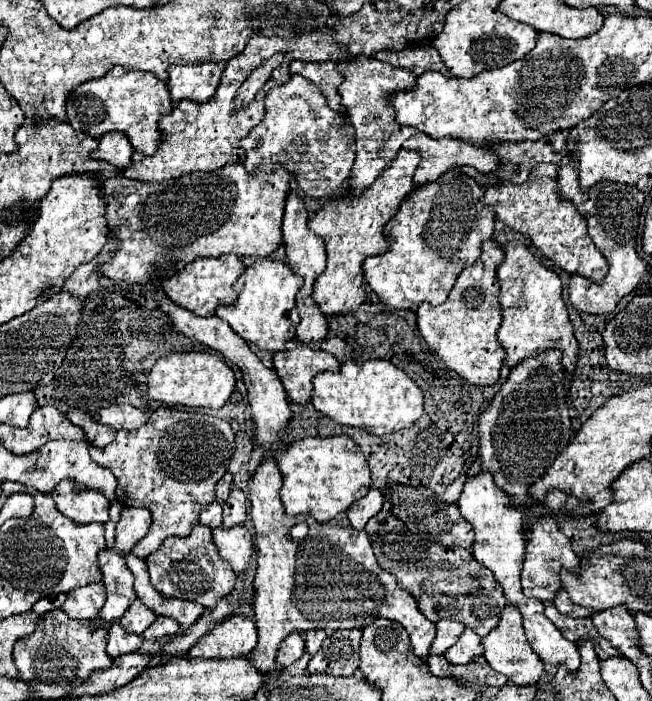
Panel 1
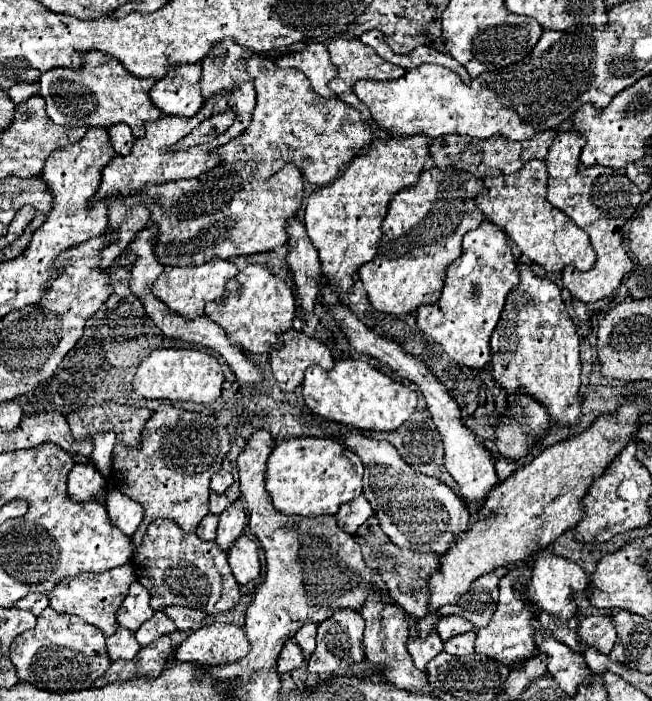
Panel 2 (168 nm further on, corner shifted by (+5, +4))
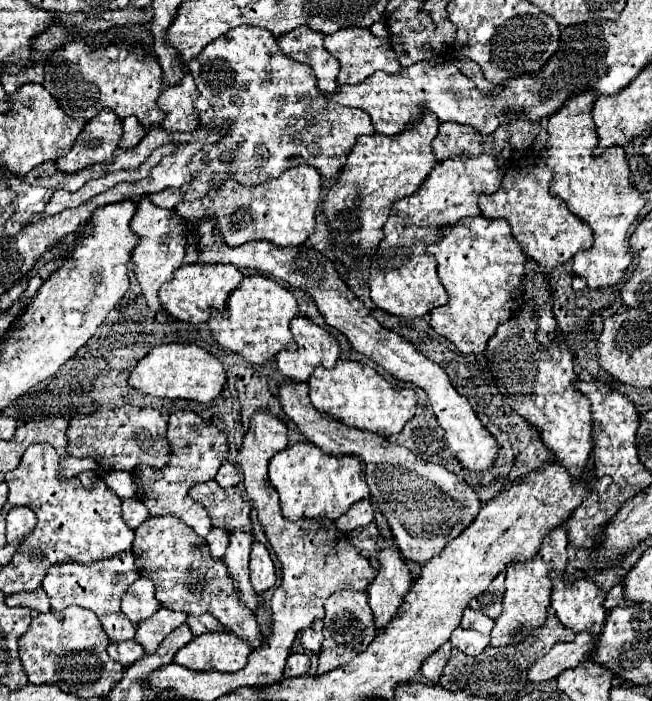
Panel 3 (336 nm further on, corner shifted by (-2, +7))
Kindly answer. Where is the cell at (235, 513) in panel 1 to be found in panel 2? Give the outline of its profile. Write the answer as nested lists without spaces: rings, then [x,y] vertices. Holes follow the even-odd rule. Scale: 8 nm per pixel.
[[[233,503],[231,509],[219,515],[219,529],[215,541],[221,547],[221,551],[227,553],[229,547],[233,547],[233,543],[243,535],[243,529],[245,529],[245,513],[237,503]]]

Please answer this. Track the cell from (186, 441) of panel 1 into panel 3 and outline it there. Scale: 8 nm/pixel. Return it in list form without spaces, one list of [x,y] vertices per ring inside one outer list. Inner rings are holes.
[[[176,410],[168,418],[168,434],[166,440],[172,448],[170,462],[156,470],[150,466],[138,466],[132,472],[132,480],[138,484],[138,498],[142,504],[148,508],[150,516],[162,516],[170,514],[180,518],[184,524],[194,528],[198,536],[206,536],[212,528],[208,510],[204,510],[202,504],[194,502],[188,494],[188,490],[198,484],[198,482],[208,482],[214,480],[218,468],[222,462],[228,458],[228,440],[222,430],[218,430],[212,422],[202,420],[196,412],[186,412],[186,410]]]

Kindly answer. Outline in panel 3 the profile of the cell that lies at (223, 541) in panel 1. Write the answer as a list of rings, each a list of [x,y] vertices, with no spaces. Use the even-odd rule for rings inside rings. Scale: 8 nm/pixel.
[[[254,542],[250,552],[250,580],[256,592],[264,592],[276,584],[274,562],[264,544]]]

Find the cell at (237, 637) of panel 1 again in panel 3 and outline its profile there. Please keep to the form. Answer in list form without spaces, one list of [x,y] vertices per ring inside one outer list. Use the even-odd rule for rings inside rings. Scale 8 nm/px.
[[[206,632],[188,642],[176,656],[174,662],[192,670],[220,670],[236,672],[248,662],[252,646],[248,640],[238,638],[234,632]]]

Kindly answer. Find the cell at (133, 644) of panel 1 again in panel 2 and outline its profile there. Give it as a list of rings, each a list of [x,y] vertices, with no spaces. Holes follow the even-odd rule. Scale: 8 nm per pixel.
[[[119,627],[115,635],[107,637],[107,653],[109,653],[111,661],[117,661],[117,659],[131,661],[139,653],[139,649],[141,647],[135,641],[135,633],[127,631],[123,627]]]

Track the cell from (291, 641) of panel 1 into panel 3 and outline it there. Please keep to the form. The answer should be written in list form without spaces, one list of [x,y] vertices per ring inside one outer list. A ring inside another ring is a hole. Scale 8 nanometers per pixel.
[[[292,652],[286,660],[286,670],[284,670],[284,676],[286,678],[292,678],[292,676],[304,676],[310,668],[310,658],[302,652]]]

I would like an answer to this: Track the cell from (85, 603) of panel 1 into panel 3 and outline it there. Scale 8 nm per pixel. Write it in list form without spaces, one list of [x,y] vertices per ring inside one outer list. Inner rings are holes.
[[[124,552],[124,556],[116,556],[116,560],[104,560],[88,568],[80,564],[60,564],[56,568],[50,568],[44,578],[42,588],[46,590],[50,598],[52,610],[64,610],[72,604],[88,608],[100,618],[100,624],[106,630],[108,638],[112,642],[122,642],[122,640],[134,638],[134,624],[122,614],[120,600],[136,578],[140,578],[140,574],[136,572],[134,556],[132,552]]]

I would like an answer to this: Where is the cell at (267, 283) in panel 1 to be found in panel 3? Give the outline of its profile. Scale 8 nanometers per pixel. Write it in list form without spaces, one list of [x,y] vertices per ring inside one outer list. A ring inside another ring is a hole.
[[[252,274],[244,276],[238,288],[230,294],[226,312],[211,316],[208,326],[220,346],[242,354],[250,364],[264,364],[280,350],[296,350],[296,342],[290,334],[290,320],[296,314],[298,304],[288,288],[262,274]]]

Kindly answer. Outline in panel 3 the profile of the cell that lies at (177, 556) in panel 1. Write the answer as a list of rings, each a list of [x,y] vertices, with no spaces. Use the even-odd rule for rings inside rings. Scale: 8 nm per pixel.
[[[172,516],[148,518],[136,528],[134,548],[132,548],[138,572],[144,578],[150,578],[156,586],[156,598],[164,608],[180,610],[186,614],[212,614],[216,616],[230,632],[248,640],[252,648],[260,644],[262,636],[256,624],[254,612],[240,600],[234,580],[224,564],[210,556],[208,544],[204,538],[196,536],[192,528]]]

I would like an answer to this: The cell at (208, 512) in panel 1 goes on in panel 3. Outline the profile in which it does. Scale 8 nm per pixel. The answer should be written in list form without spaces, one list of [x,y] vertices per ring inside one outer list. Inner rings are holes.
[[[212,528],[210,534],[206,536],[206,542],[210,546],[210,552],[216,560],[220,560],[224,556],[224,550],[228,546],[228,532],[220,530],[220,528]]]

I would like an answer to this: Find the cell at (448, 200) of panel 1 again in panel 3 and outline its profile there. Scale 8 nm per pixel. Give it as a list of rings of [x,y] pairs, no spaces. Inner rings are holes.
[[[496,156],[448,158],[434,166],[418,192],[392,204],[390,218],[384,224],[384,240],[372,254],[368,280],[372,302],[378,308],[394,316],[414,318],[448,302],[448,294],[438,280],[436,258],[428,254],[426,248],[432,242],[438,242],[440,230],[460,222],[462,218],[474,218],[480,214],[478,196],[494,194],[500,188],[506,166],[508,162]]]

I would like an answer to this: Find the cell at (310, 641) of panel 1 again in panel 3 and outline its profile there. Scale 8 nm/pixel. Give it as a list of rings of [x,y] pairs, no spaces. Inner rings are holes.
[[[314,620],[314,624],[302,632],[300,642],[306,650],[318,654],[322,646],[322,620]]]

